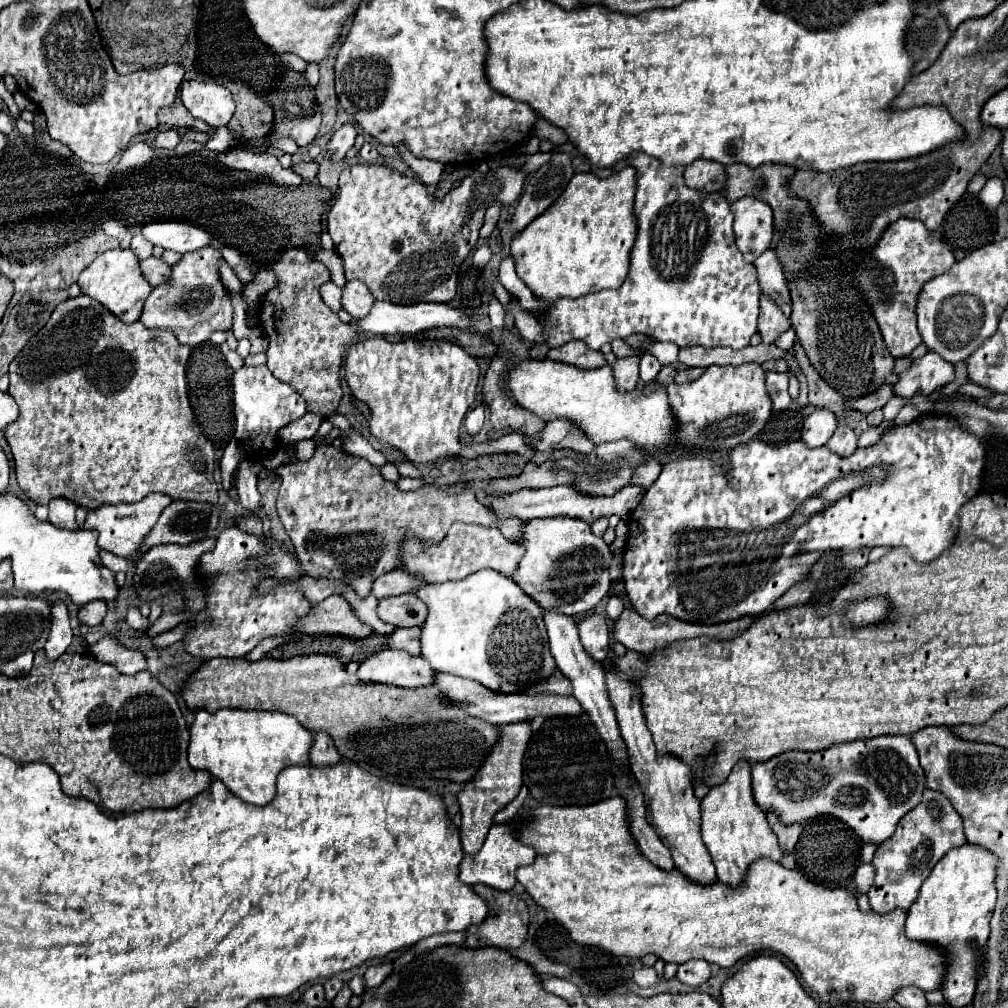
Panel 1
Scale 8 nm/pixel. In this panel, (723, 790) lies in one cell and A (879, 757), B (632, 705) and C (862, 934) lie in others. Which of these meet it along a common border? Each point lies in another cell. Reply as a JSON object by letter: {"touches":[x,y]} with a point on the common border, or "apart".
{"A":{"touches":[752,792]},"B":{"touches":[705,844]},"C":{"touches":[747,872]}}

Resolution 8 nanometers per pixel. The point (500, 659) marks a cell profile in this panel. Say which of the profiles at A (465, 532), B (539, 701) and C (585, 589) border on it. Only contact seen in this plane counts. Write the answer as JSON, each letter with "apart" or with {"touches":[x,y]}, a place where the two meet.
{"A":{"touches":[471,574]},"B":{"touches":[479,683]},"C":{"touches":[526,593]}}

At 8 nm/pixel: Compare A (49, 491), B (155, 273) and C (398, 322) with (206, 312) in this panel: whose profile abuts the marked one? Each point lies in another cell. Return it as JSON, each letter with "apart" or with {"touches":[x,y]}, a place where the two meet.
{"A":{"touches":[166,328]},"B":{"touches":[168,279]},"C":"apart"}

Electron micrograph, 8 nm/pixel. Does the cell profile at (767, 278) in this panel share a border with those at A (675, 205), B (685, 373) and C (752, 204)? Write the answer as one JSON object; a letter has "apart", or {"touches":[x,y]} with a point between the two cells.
{"A":{"touches":[755,279]},"B":"apart","C":{"touches":[759,254]}}

